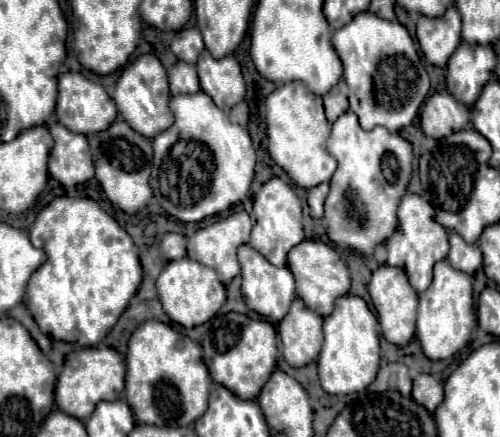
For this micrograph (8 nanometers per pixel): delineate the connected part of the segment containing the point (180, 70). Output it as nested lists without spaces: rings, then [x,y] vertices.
[[[177,62],[169,68],[169,86],[171,86],[171,96],[177,94],[193,94],[199,90],[199,80],[197,80],[197,70],[193,64],[187,62]]]

